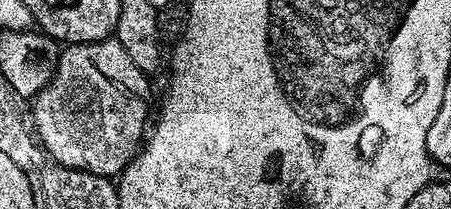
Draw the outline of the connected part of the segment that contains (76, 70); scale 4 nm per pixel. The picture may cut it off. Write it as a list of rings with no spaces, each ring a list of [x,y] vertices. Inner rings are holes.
[[[113,36],[103,38],[100,42],[75,42],[67,45],[58,55],[54,78],[32,99],[32,130],[42,149],[47,150],[57,162],[73,170],[83,170],[109,179],[121,175],[122,169],[138,153],[148,130],[145,100],[122,82],[138,82],[143,81],[143,78],[142,70],[132,64],[132,56],[124,52],[118,39]]]

